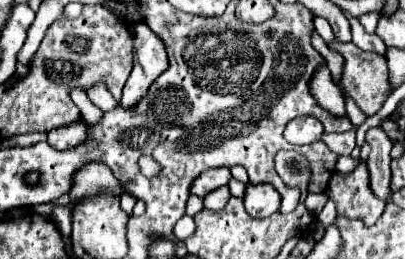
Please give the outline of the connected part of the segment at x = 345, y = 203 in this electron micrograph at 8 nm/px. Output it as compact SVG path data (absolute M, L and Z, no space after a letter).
M359 165L349 175L333 175L327 195L337 203L337 211L349 219L361 219L367 227L375 225L383 215L385 201L369 191L369 171Z

